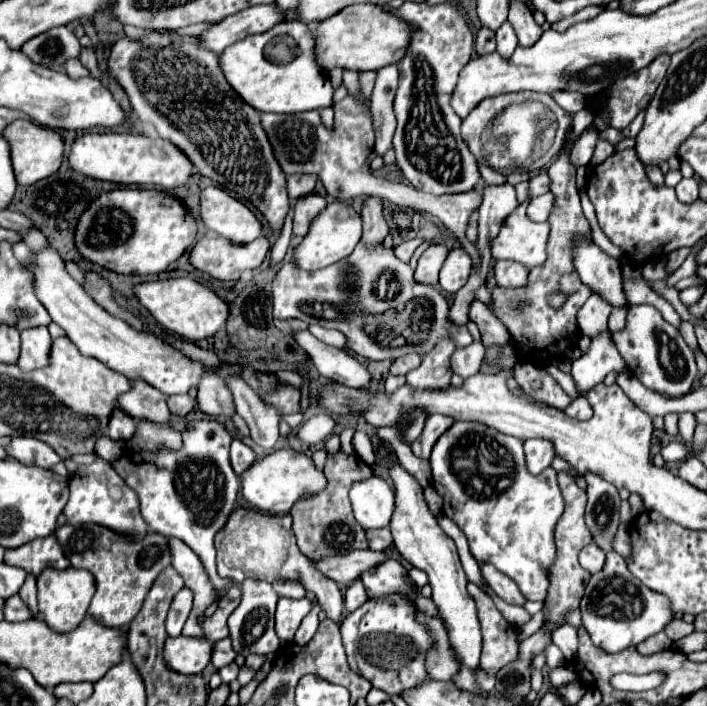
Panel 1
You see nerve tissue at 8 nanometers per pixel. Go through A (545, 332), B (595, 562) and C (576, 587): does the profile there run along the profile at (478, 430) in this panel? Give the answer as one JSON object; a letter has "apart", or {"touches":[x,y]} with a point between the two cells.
{"A":"apart","B":"apart","C":{"touches":[553,536]}}

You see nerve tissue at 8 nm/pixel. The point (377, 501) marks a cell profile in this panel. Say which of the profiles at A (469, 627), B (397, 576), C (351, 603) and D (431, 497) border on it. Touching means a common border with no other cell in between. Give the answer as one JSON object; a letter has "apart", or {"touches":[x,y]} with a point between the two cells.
{"A":{"touches":[393,509]},"B":"apart","C":"apart","D":"apart"}

